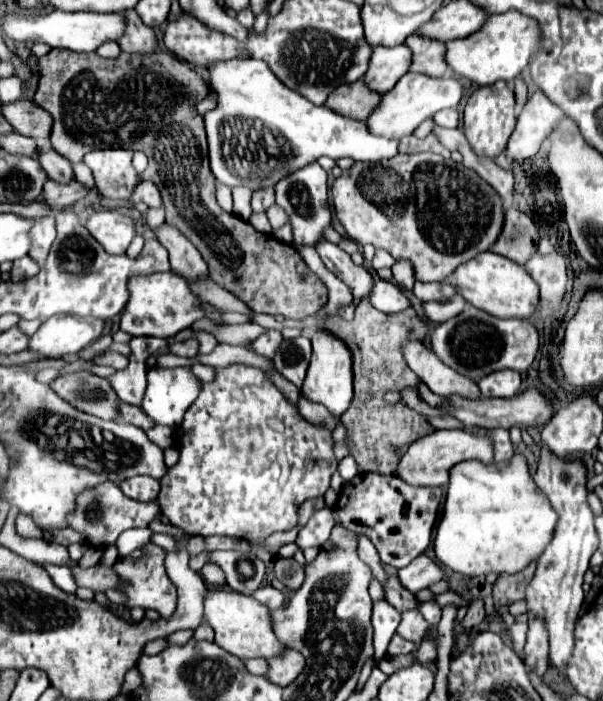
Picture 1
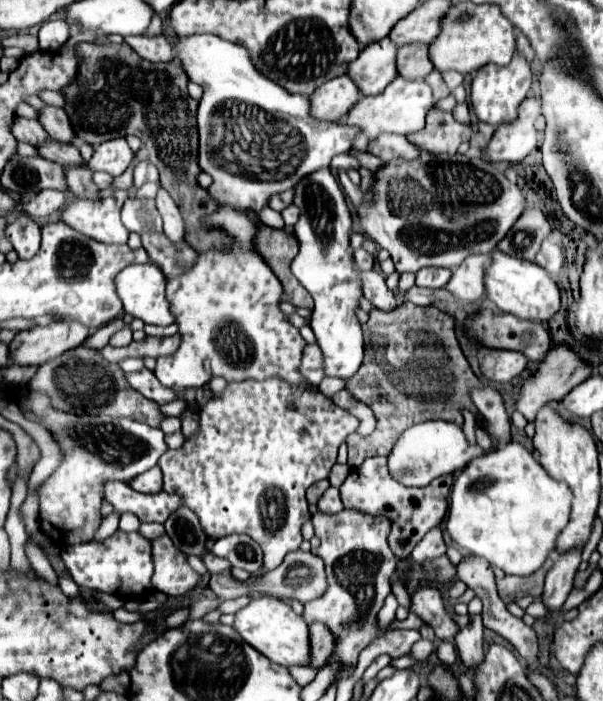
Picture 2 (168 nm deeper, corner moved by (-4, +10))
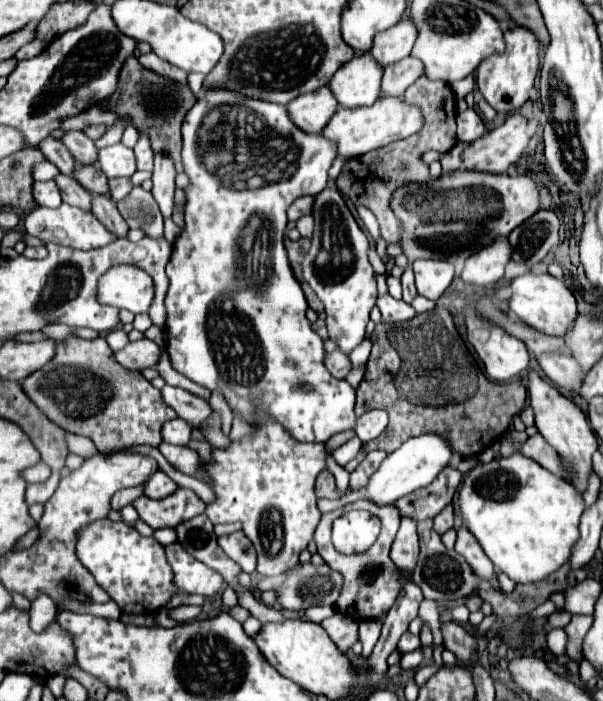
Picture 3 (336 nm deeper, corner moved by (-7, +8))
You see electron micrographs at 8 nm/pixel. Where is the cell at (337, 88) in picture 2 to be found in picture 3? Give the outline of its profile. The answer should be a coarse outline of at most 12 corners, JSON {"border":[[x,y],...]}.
{"border":[[330,87],[298,95],[288,117],[302,131],[320,133],[338,111]]}

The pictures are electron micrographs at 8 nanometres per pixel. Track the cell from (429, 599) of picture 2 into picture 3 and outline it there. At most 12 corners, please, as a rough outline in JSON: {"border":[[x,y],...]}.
{"border":[[454,621],[442,625],[446,649],[464,663],[480,651],[478,639]]}

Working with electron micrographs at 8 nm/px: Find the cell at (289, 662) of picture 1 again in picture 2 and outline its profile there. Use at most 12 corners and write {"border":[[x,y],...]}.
{"border":[[309,625],[309,667],[321,669],[335,639],[325,625]]}

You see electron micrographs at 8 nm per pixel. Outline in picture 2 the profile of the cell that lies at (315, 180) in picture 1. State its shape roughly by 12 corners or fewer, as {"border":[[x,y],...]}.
{"border":[[329,167],[295,185],[301,249],[325,375],[363,361],[363,293],[351,213]]}

